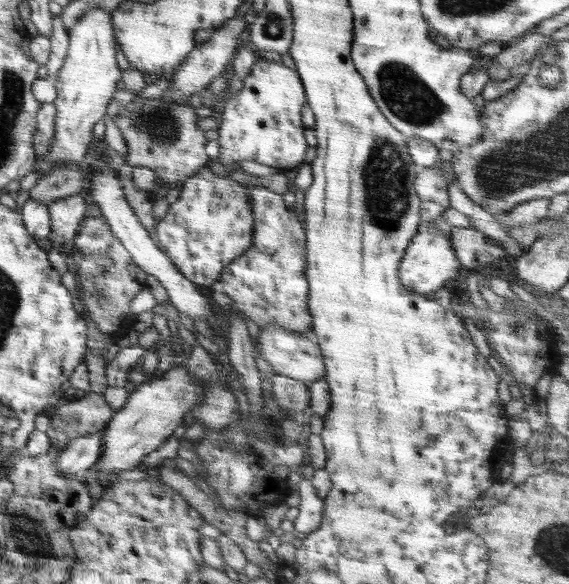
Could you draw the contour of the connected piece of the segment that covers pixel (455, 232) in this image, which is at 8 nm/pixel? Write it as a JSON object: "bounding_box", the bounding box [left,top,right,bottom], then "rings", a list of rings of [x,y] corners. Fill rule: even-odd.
{"bounding_box":[449,227,506,270],"rings":[[[451,227],[449,242],[464,270],[483,270],[487,264],[506,256],[496,241],[475,228]]]}

